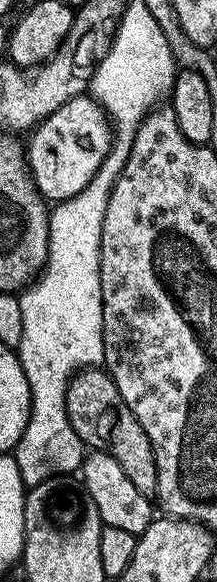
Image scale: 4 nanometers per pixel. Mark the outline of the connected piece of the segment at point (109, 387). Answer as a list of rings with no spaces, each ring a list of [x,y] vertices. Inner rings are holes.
[[[104,368],[83,369],[71,379],[67,387],[67,419],[85,446],[111,455],[144,497],[156,498],[157,468],[151,439],[147,439],[147,431],[139,427],[139,419],[131,415],[131,407],[123,403],[123,395],[119,395],[112,377]]]

